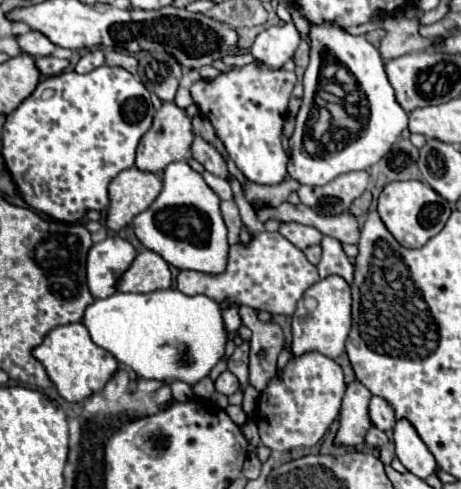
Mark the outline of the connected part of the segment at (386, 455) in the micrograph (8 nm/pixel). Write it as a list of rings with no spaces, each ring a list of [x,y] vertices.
[[[372,427],[372,429],[368,431],[368,435],[366,435],[366,445],[376,447],[376,449],[380,451],[380,461],[382,461],[384,465],[390,465],[390,461],[394,459],[394,445],[392,445],[392,441],[386,437],[384,431]]]

